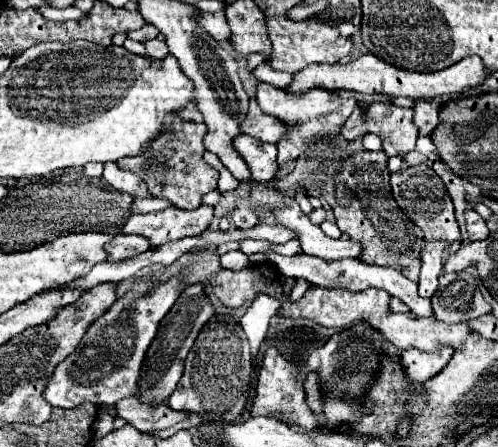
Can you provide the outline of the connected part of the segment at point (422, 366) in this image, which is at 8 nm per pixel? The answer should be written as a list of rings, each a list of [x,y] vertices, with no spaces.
[[[444,346],[440,350],[434,352],[422,352],[418,348],[406,348],[402,352],[402,362],[406,364],[406,372],[408,376],[422,384],[428,378],[432,378],[436,372],[440,372],[440,368],[444,368],[444,364],[448,364],[450,356],[452,356],[452,348]]]

